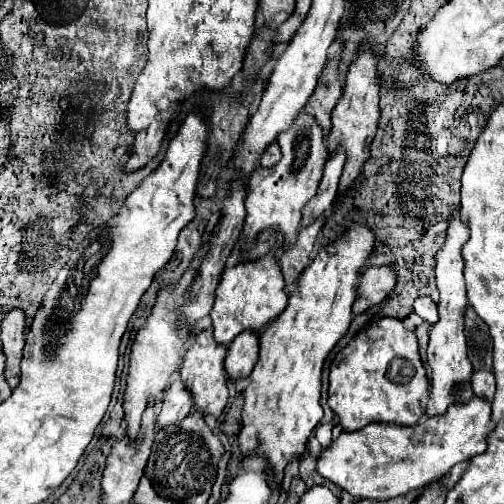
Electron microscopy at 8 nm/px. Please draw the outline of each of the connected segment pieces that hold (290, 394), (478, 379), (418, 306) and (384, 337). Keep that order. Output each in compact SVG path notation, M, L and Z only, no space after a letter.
M352 224L342 236L326 244L314 262L302 270L296 282L296 290L288 294L288 306L284 312L270 322L270 326L260 336L260 354L258 362L250 374L250 382L244 388L244 406L242 406L242 430L238 434L242 452L258 450L266 456L270 468L282 480L284 468L292 458L298 458L306 452L308 438L312 430L322 420L320 406L320 378L322 366L336 342L348 332L352 322L352 304L356 300L356 290L360 282L360 270L374 250L376 234L368 224Z
M474 372L472 374L472 388L474 388L474 394L478 398L484 398L488 402L494 400L494 394L496 394L496 382L494 382L494 374L492 372Z
M420 296L420 298L416 298L416 302L414 302L414 312L416 312L422 320L426 320L426 322L430 322L430 324L436 324L436 322L438 322L438 308L436 308L436 302L434 302L430 296Z
M376 318L370 326L360 330L348 344L342 348L332 364L330 364L330 388L328 388L328 404L338 416L340 426L346 432L354 432L374 422L394 424L394 426L414 426L420 416L426 412L430 394L430 382L426 376L426 368L422 364L418 342L414 332L406 330L398 318Z

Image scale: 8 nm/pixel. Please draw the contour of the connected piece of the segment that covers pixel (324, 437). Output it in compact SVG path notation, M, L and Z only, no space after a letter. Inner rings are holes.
M320 424L316 428L316 438L322 444L322 448L328 448L332 444L332 426L330 424Z

